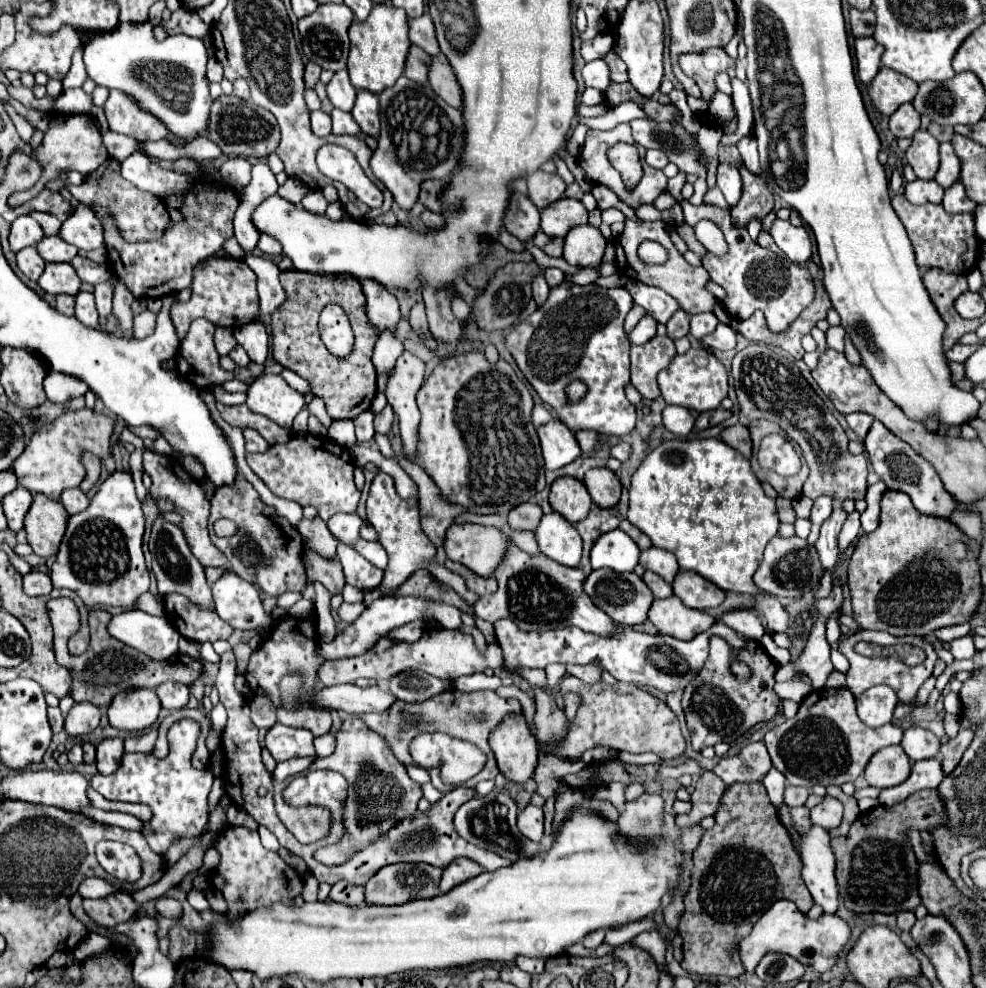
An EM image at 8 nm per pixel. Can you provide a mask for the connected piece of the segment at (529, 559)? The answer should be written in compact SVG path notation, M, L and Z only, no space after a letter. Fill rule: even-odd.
M510 542L502 562L494 570L494 576L498 580L498 590L482 596L474 606L474 614L482 620L496 622L500 618L510 618L522 630L544 630L544 626L578 626L594 634L614 632L614 620L610 622L610 616L596 608L582 590L586 576L578 568L556 564L544 554L528 554Z

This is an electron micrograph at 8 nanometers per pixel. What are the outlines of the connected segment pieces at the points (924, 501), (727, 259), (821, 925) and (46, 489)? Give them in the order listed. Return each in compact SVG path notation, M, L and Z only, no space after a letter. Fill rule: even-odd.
M874 420L874 424L870 426L864 444L866 444L868 458L872 462L872 468L882 478L882 482L886 484L886 488L906 492L912 498L912 502L918 508L918 512L922 512L922 514L950 518L950 514L956 508L954 506L954 500L946 492L942 480L936 476L936 472L930 466L930 462L922 460L904 440L900 440L890 430L886 430L886 426L882 422L878 422L878 420Z
M688 200L682 202L682 210L685 223L696 224L702 218L710 218L723 231L728 242L728 252L724 256L714 256L706 252L702 258L702 266L708 270L710 278L726 290L726 298L722 300L722 306L732 318L746 320L754 314L754 310L762 310L770 330L782 332L814 300L814 282L810 272L804 266L798 266L752 242L746 230L740 230L732 224L730 210L706 203L692 206ZM690 214L694 214L692 216L694 220L688 218Z
M778 900L772 904L768 912L760 916L760 920L754 924L752 932L740 940L738 944L738 954L748 972L754 972L758 962L764 958L768 952L780 952L794 956L796 960L802 960L804 966L814 968L816 972L826 972L834 966L840 950L850 938L850 928L848 924L838 918L836 914L822 914L820 918L812 920L806 914L802 914L794 902L790 900Z
M82 408L76 412L66 412L60 418L56 418L52 424L42 426L38 432L34 432L30 444L22 452L22 456L12 464L14 474L18 476L18 484L28 488L32 494L46 494L52 500L58 500L62 490L76 488L86 476L86 470L82 466L82 454L92 452L98 454L100 460L106 462L106 468L110 472L116 470L114 458L110 454L110 437L116 426L116 420L100 414L90 408Z

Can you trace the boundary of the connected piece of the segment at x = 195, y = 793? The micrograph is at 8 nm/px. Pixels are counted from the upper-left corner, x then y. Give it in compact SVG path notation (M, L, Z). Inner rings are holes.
M182 720L176 722L170 732L170 754L166 758L156 758L148 754L124 754L120 768L110 774L102 776L96 774L92 778L92 788L100 792L108 800L118 800L118 802L136 802L136 804L146 804L152 810L152 818L144 822L142 826L142 836L146 838L148 846L156 854L164 854L170 844L176 838L188 838L194 834L202 834L208 824L208 794L212 790L214 776L208 770L196 770L190 764L190 756L196 748L198 740L198 724L194 720ZM182 798L190 800L182 800Z

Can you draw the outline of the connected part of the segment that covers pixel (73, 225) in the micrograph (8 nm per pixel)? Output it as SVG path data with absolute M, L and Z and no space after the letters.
M78 204L76 212L62 222L58 236L80 248L80 250L94 250L94 248L102 248L104 246L104 234L102 234L102 224L96 218L96 214L92 212L92 208L88 204Z

